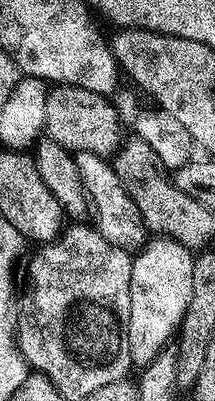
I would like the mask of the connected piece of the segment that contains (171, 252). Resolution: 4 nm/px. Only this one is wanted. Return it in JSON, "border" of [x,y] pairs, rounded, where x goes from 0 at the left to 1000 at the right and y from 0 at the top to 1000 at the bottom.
{"border":[[[740,586],[716,596],[619,641],[595,873],[609,910],[623,913],[698,908],[707,893],[726,893],[726,883],[744,883],[814,845],[874,773],[874,753],[893,753],[907,631],[786,589]]]}

